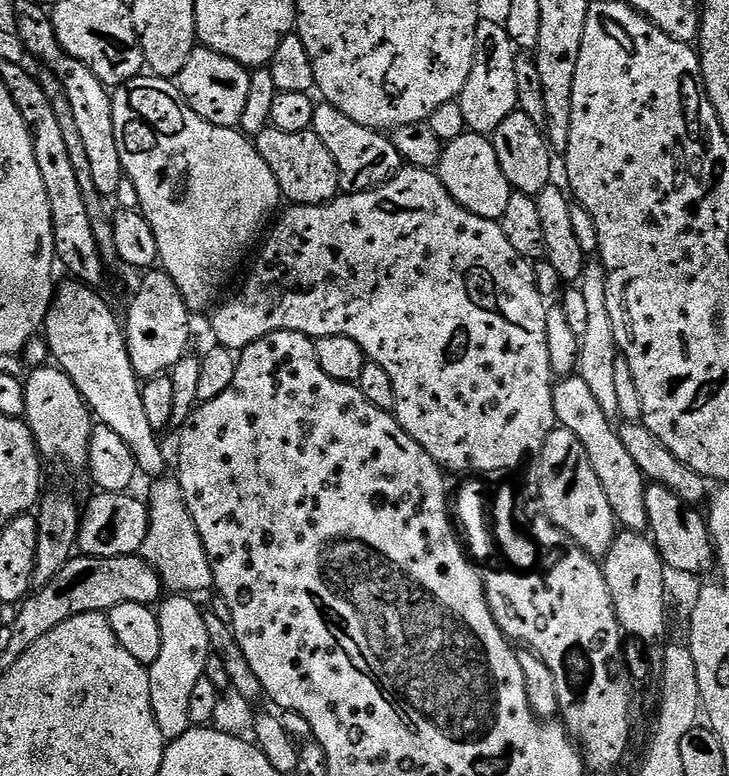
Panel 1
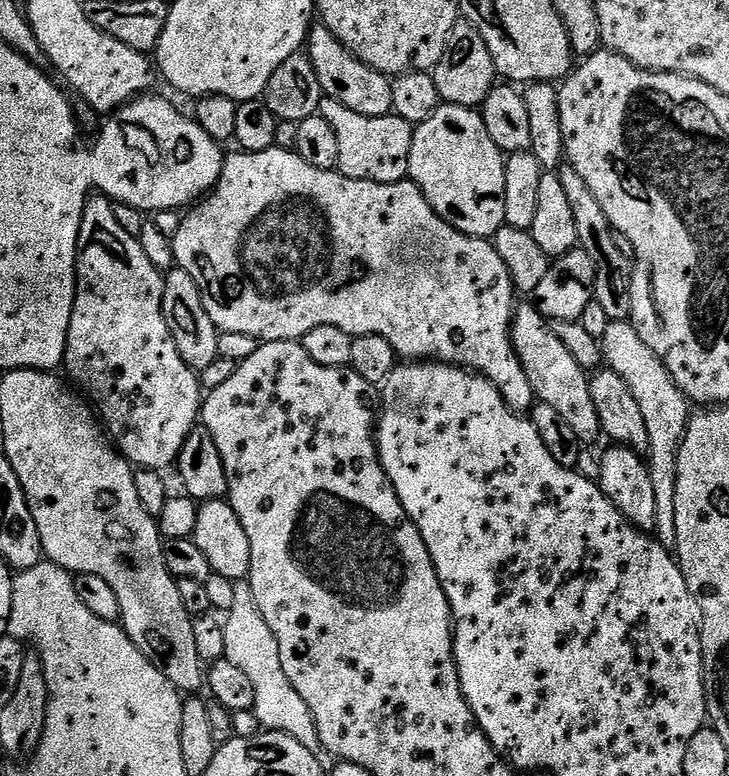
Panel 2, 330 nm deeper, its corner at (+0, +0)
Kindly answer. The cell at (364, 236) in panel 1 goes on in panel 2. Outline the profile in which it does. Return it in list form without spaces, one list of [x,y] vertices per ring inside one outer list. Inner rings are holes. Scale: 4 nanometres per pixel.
[[[273,146],[261,152],[235,151],[229,151],[225,155],[220,181],[187,213],[189,216],[185,215],[181,219],[178,234],[170,240],[172,252],[176,255],[175,263],[182,270],[186,270],[186,274],[190,274],[194,282],[198,282],[206,314],[210,314],[221,333],[246,334],[259,342],[300,342],[306,334],[310,334],[310,330],[314,330],[314,326],[338,326],[338,330],[346,330],[346,334],[354,338],[378,334],[378,338],[386,338],[386,342],[394,346],[397,357],[405,361],[439,361],[441,364],[454,364],[458,368],[479,372],[487,380],[494,382],[504,401],[517,414],[531,413],[537,398],[530,386],[530,378],[526,378],[526,370],[522,370],[522,362],[512,345],[512,318],[518,307],[518,293],[512,284],[510,270],[502,262],[502,257],[491,239],[467,236],[454,226],[450,226],[433,210],[422,190],[412,183],[411,179],[405,178],[393,184],[383,184],[346,178],[339,170],[318,170],[318,166],[310,166],[310,162],[306,162],[291,148]]]

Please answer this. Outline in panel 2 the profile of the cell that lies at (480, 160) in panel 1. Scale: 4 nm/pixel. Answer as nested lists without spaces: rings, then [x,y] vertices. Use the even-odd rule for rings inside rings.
[[[441,103],[438,110],[434,110],[434,114],[430,114],[430,118],[426,118],[426,122],[415,125],[412,134],[412,145],[410,146],[410,162],[408,163],[408,176],[412,183],[416,184],[422,194],[430,202],[430,206],[439,216],[444,219],[450,226],[454,226],[462,234],[467,236],[482,236],[492,238],[496,235],[501,227],[505,225],[506,218],[506,170],[504,169],[505,153],[500,151],[498,146],[494,146],[494,138],[490,138],[490,134],[486,134],[486,122],[483,115],[475,108],[467,108],[466,106],[458,106],[457,104]]]

